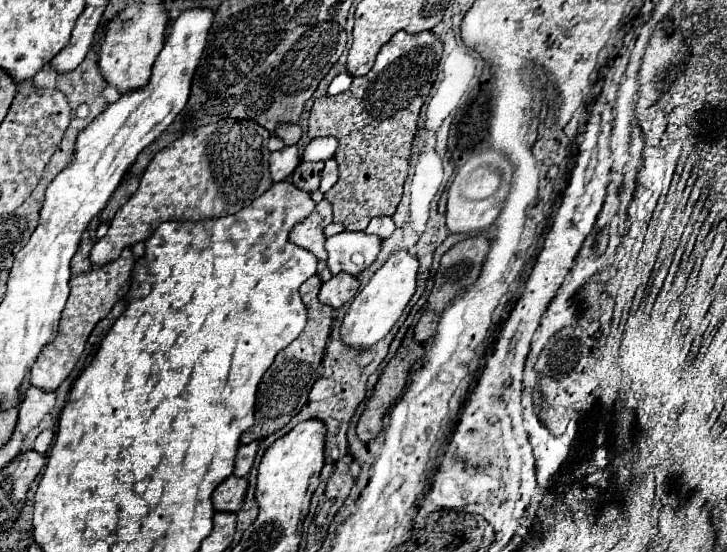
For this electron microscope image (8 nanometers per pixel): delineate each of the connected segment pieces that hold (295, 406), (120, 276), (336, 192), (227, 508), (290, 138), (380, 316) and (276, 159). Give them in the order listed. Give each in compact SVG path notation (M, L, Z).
M314 274L312 278L308 278L302 288L300 288L300 296L302 302L308 308L308 324L304 328L304 332L290 342L284 350L278 352L276 362L264 372L260 386L258 386L258 394L256 394L256 422L250 430L246 430L240 438L242 444L250 444L254 440L264 440L266 436L278 432L280 428L284 428L308 402L308 394L310 388L314 386L314 382L318 380L318 368L322 364L322 356L324 356L324 346L330 338L330 328L332 328L332 320L334 320L334 308L322 304L318 300L318 292L320 292L322 280Z
M126 248L118 260L114 260L112 264L106 264L102 268L92 268L88 274L80 274L74 276L70 282L70 296L66 302L66 308L62 312L62 320L60 320L60 330L58 330L58 338L54 340L54 344L50 344L46 350L42 350L42 358L38 358L38 364L34 364L32 376L30 376L30 384L46 390L46 392L54 392L58 390L58 386L70 376L70 372L74 370L76 362L80 360L86 340L92 334L94 326L108 316L108 312L114 308L114 304L118 300L122 300L128 294L130 288L130 274L134 268L134 256L132 250Z
M396 32L392 40L386 46L382 46L374 68L366 76L354 78L352 86L342 94L336 96L324 94L314 100L308 120L308 136L338 138L338 150L334 158L338 162L340 180L324 194L324 198L334 208L334 222L344 224L346 230L366 230L372 218L392 216L396 212L408 172L408 156L416 134L420 106L428 98L428 92L436 80L438 74L436 68L440 58L442 58L442 40L434 32L418 32L418 34Z
M236 476L226 478L212 494L214 510L216 512L238 512L244 500L246 488L248 488L248 482L244 478L236 478Z
M280 124L274 130L274 136L278 136L284 144L298 144L302 136L302 128L298 124Z
M408 250L390 254L386 264L372 276L366 288L352 300L340 328L344 344L356 346L356 348L372 348L390 332L390 328L398 322L398 318L402 316L402 310L406 308L406 304L416 292L418 266L420 266L418 258Z
M284 146L282 150L272 152L272 156L270 156L270 178L272 178L272 182L286 180L298 164L300 164L300 156L298 156L296 146Z

